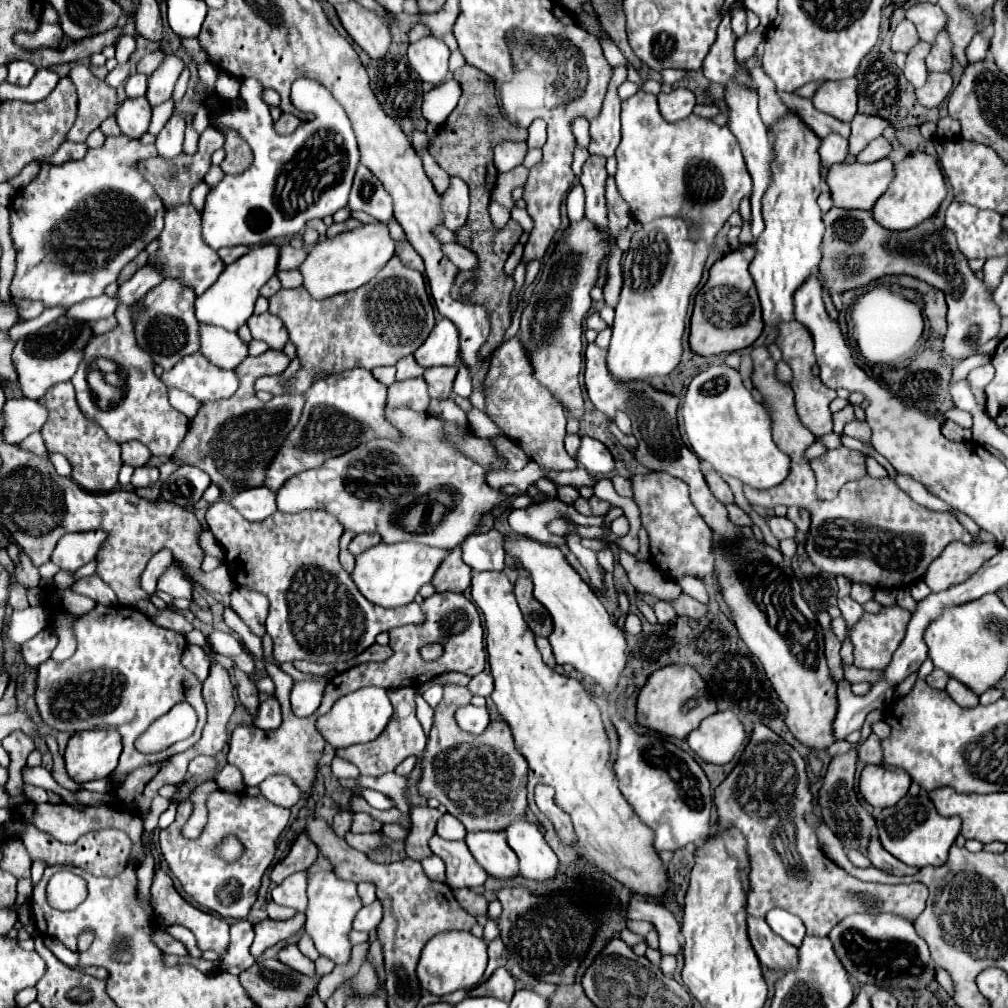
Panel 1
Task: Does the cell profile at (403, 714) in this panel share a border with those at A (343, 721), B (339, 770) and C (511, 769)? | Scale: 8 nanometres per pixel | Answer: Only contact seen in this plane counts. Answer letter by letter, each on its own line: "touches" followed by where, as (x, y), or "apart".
A: touches (380, 732)
B: touches (349, 762)
C: touches (425, 745)

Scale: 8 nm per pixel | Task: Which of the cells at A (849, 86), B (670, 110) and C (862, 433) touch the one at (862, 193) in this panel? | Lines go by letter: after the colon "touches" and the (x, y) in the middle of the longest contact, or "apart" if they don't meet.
A: apart
B: apart
C: apart

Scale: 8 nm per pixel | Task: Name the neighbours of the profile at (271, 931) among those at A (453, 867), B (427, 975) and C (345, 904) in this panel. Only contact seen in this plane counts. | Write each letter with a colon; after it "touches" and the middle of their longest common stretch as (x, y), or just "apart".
A: apart
B: apart
C: touches (304, 922)

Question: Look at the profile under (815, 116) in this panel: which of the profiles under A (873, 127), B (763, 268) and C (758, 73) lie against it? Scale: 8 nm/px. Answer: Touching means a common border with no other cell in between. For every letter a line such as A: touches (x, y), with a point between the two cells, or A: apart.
A: touches (850, 131)
B: touches (804, 123)
C: touches (782, 101)

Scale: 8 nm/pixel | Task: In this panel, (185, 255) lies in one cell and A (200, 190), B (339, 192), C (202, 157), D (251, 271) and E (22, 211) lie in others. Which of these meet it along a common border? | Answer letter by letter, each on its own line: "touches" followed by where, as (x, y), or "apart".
A: touches (195, 207)
B: touches (201, 235)
C: touches (178, 205)
D: touches (213, 283)
E: touches (164, 222)

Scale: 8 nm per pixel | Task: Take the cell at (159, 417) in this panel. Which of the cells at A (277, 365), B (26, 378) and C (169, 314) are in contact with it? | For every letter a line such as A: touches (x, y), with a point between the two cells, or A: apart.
A: touches (182, 438)
B: touches (82, 358)
C: touches (141, 346)

